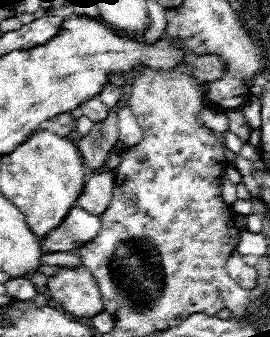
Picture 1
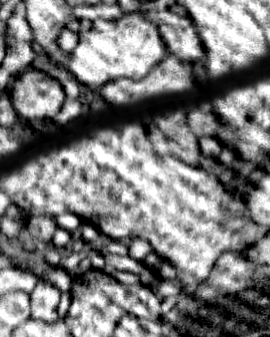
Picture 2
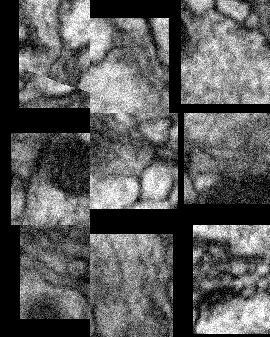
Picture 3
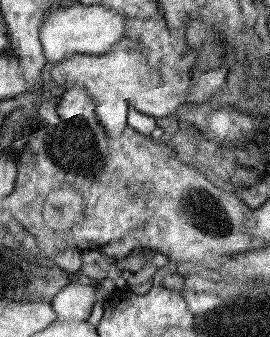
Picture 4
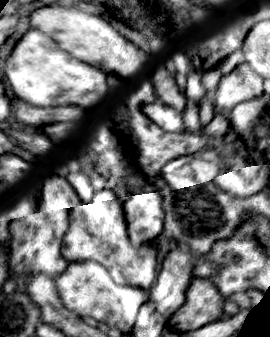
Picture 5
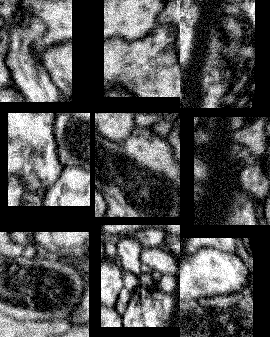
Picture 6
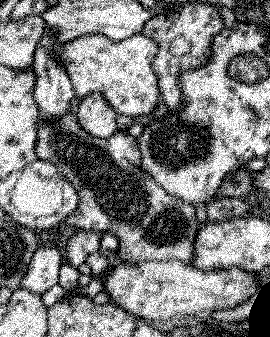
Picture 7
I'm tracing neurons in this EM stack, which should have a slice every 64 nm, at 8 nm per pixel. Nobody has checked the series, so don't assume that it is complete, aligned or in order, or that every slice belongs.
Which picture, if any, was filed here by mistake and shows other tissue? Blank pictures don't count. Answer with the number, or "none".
none

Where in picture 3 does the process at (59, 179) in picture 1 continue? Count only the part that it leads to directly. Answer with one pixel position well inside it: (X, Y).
(116, 97)

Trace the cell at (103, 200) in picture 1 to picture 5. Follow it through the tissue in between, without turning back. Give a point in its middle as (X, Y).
(82, 185)

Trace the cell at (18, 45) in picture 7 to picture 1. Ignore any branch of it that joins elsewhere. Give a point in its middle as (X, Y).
(75, 289)

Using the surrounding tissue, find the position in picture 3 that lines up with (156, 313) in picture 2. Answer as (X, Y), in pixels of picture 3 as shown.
(188, 194)

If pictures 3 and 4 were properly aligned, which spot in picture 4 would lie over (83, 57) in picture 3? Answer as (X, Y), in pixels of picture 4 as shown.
(68, 68)

